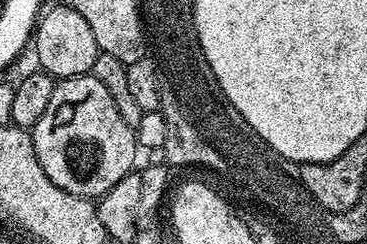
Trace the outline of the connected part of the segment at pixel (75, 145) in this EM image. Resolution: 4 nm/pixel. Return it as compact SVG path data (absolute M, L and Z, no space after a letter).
M91 74L58 79L49 105L30 132L45 176L73 196L98 200L121 176L132 173L137 151L135 131L121 120L105 84Z

